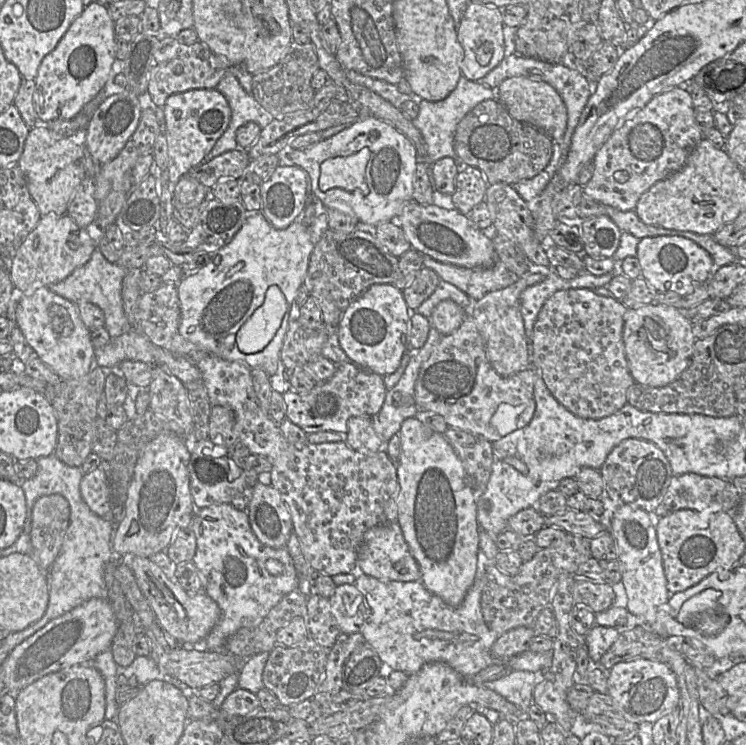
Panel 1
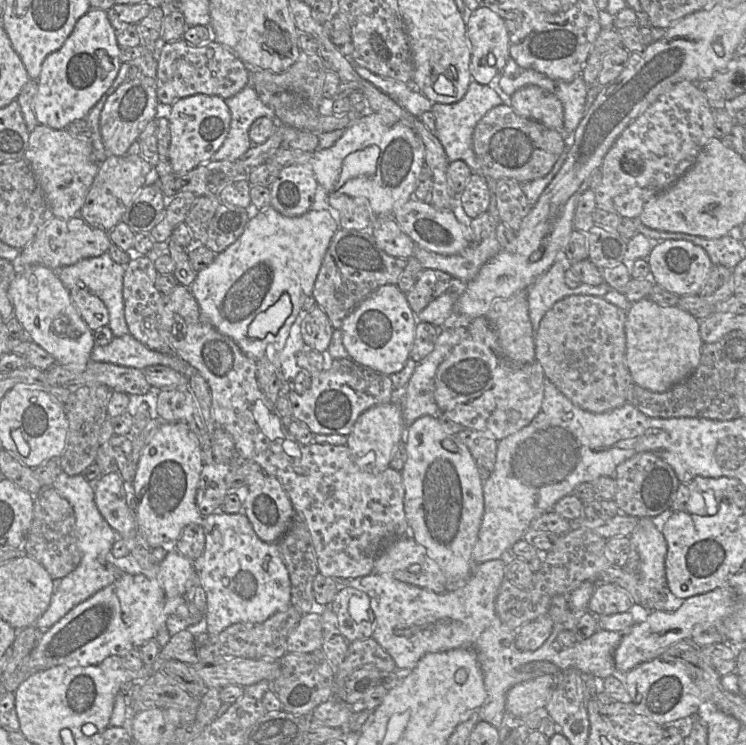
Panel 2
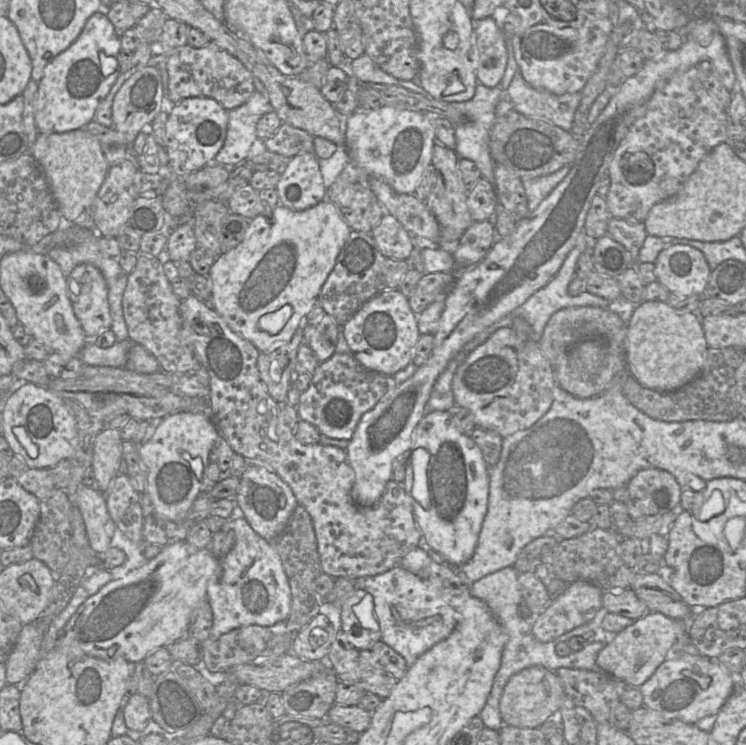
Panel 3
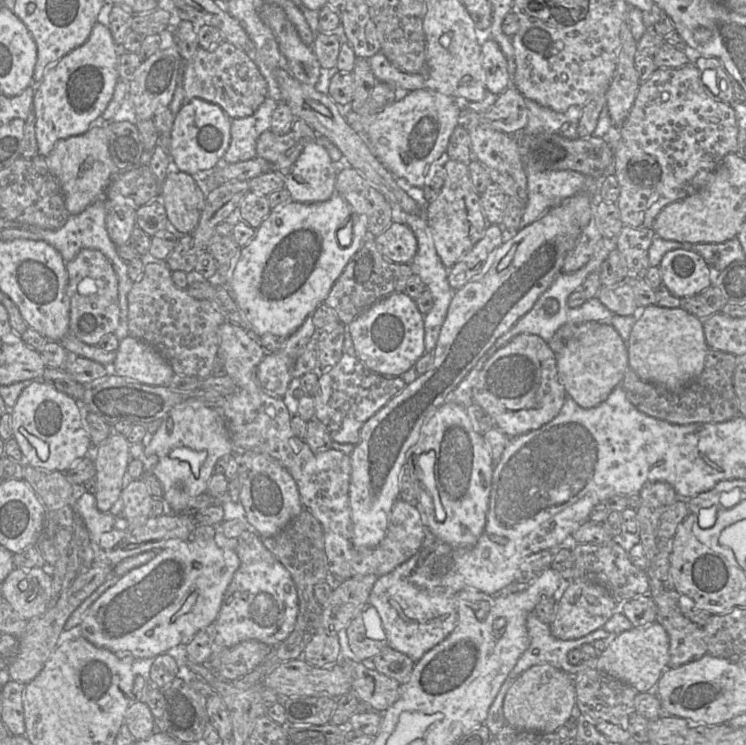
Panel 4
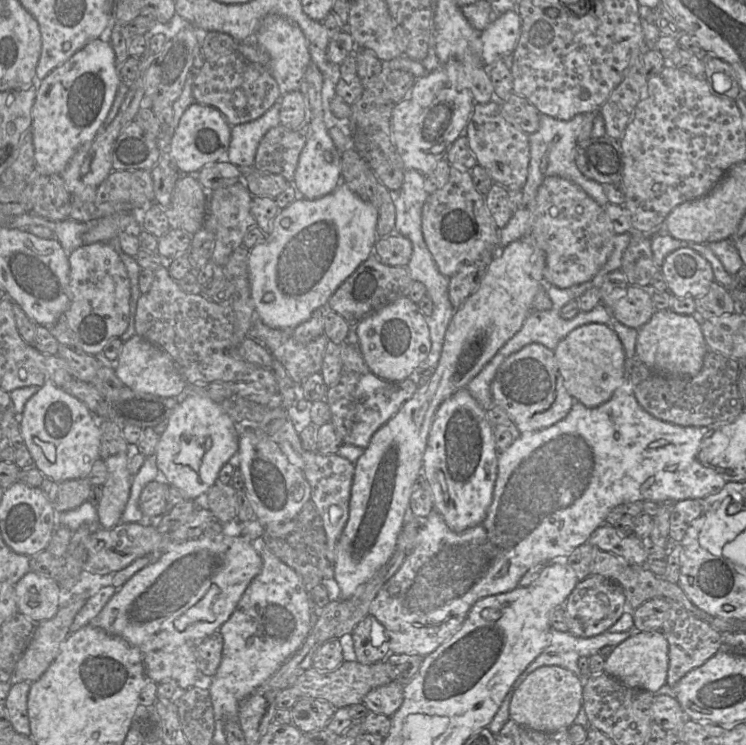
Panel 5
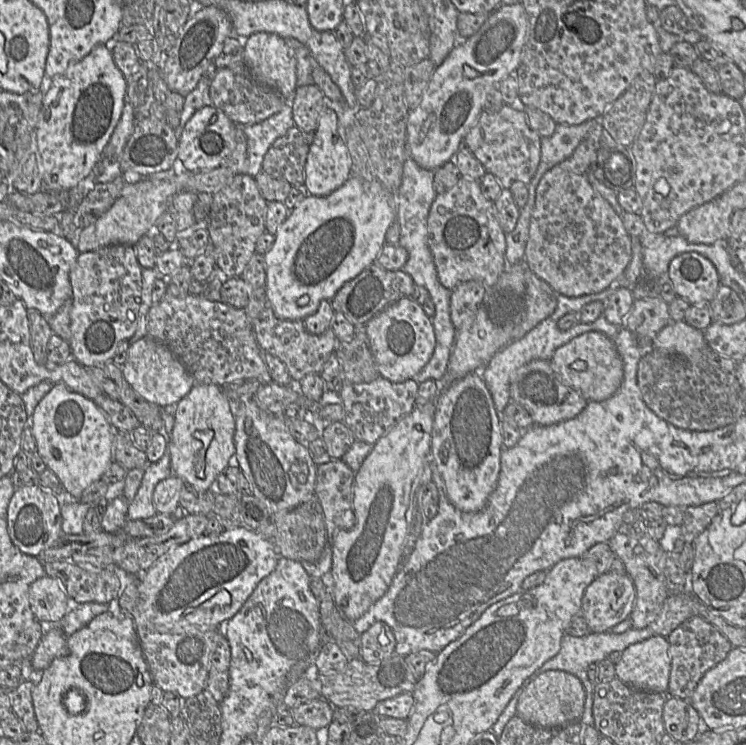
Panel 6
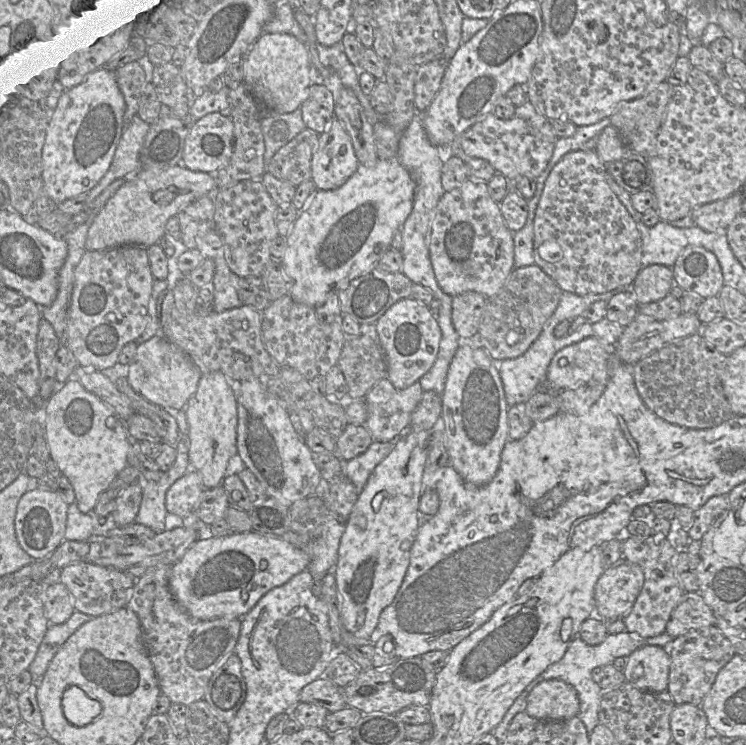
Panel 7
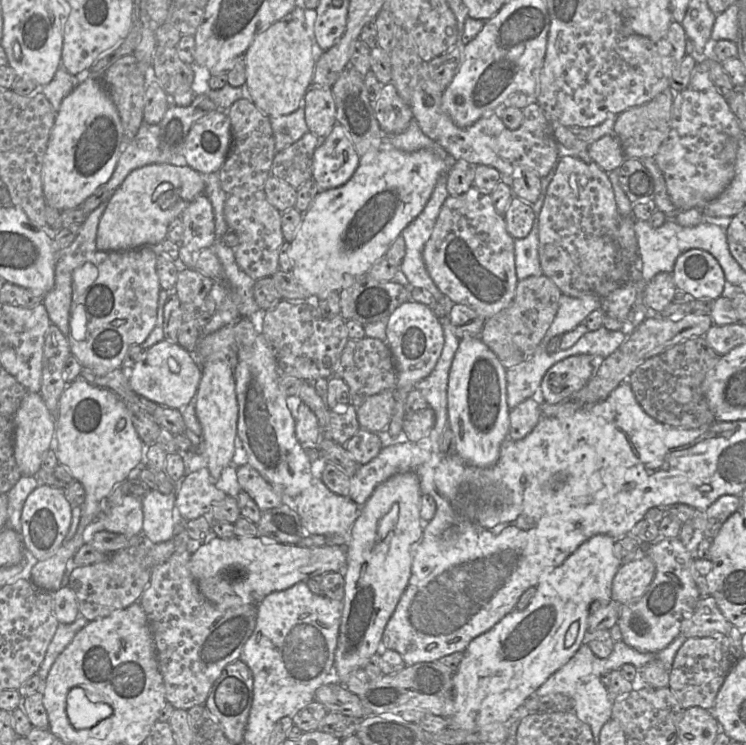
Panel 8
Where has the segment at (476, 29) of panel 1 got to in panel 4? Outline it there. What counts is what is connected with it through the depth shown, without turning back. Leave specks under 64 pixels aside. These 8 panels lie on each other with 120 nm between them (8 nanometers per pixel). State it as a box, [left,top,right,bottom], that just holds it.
[481,35,511,95]

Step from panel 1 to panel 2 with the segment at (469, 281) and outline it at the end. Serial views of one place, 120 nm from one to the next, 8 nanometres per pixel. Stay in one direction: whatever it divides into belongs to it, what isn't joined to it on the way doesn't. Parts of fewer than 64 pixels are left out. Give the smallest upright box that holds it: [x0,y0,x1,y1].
[413,178,501,282]

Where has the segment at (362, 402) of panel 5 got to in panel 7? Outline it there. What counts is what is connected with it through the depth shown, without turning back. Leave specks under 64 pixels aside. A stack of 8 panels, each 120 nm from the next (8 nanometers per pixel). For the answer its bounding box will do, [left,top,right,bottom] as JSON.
[364,377,423,441]

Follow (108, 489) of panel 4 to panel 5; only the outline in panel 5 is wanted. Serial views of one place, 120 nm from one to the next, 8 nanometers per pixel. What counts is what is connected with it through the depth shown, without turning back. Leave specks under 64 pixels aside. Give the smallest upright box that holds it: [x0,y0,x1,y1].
[97,453,132,529]

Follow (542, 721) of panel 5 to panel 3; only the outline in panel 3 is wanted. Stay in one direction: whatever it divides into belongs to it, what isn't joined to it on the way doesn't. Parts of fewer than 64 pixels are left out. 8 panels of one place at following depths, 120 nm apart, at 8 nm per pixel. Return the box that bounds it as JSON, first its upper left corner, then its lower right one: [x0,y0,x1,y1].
[500,666,566,728]

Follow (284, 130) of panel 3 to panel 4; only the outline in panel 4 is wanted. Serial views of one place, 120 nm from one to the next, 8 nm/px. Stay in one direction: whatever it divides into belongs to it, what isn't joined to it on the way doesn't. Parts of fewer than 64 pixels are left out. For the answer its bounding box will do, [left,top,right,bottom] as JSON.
[256,119,315,178]

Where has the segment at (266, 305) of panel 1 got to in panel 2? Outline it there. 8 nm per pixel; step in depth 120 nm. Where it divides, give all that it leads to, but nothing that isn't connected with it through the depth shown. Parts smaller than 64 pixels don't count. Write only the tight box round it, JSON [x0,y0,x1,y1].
[248,293,292,338]

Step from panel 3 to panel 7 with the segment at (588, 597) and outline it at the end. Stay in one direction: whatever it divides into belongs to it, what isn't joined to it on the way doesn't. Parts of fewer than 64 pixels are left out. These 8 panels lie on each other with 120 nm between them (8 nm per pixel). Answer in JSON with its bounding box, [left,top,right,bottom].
[594,560,644,623]

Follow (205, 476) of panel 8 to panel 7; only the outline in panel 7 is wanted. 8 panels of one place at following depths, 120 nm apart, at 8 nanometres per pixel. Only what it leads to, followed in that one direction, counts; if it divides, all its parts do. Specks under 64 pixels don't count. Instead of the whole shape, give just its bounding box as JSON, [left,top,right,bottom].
[166,470,205,518]

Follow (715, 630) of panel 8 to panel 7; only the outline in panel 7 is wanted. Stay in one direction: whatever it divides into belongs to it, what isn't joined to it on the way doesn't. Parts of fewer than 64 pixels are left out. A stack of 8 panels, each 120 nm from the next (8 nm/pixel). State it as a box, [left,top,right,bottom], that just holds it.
[665,592,716,637]

